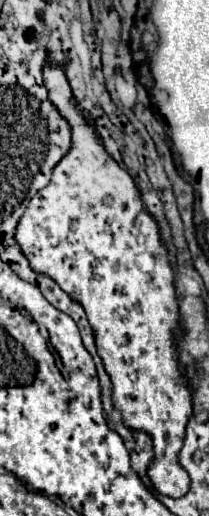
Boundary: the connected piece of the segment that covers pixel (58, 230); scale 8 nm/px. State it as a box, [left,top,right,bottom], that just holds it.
[16,64,192,498]

